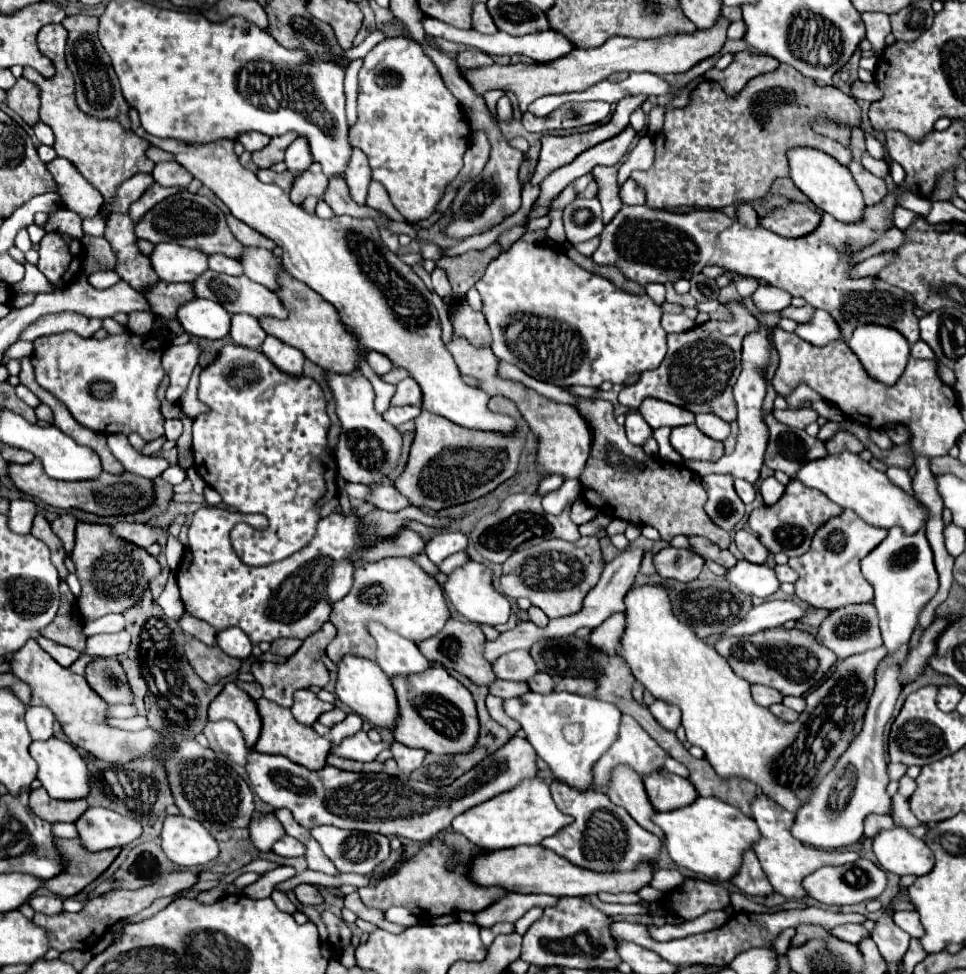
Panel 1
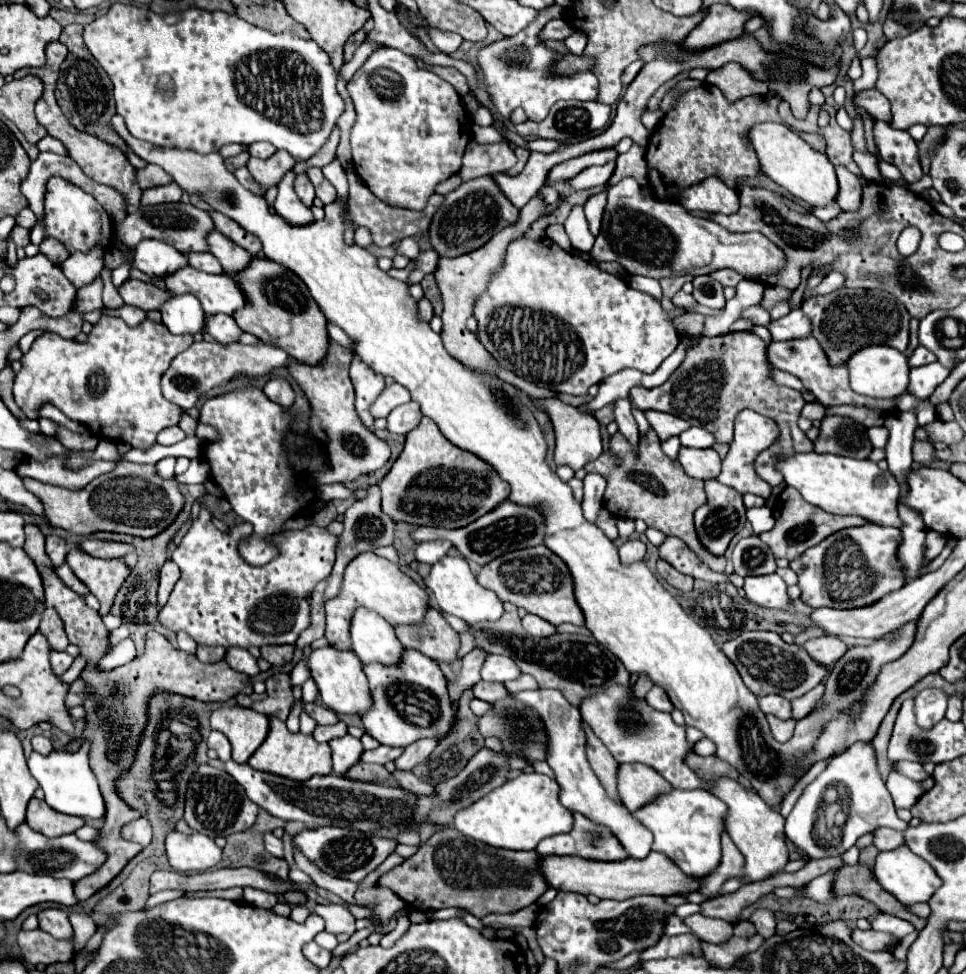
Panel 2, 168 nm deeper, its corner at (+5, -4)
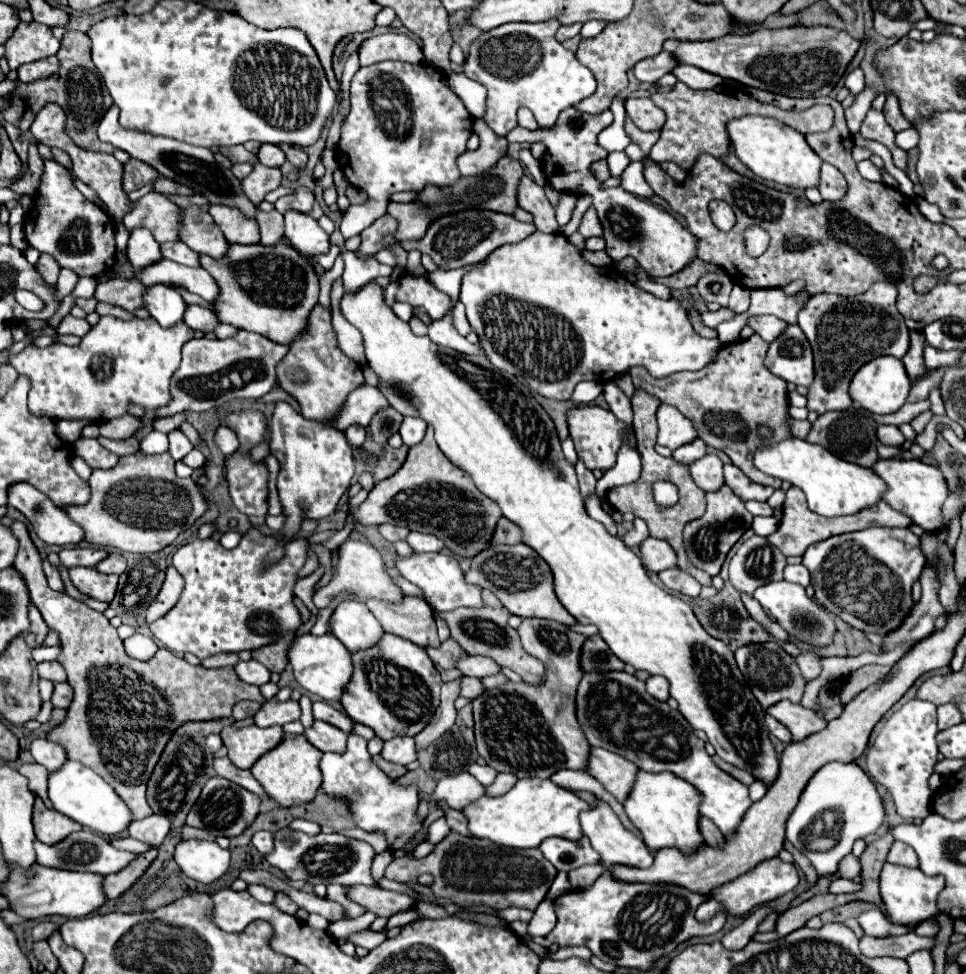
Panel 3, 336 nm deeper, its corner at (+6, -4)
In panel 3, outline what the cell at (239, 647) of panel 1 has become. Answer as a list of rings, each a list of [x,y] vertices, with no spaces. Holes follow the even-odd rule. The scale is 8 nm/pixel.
[[[248,660],[248,662],[238,662],[236,666],[236,674],[240,676],[240,680],[248,682],[248,684],[256,684],[256,686],[262,686],[270,680],[270,670],[266,670],[260,662],[256,660]]]

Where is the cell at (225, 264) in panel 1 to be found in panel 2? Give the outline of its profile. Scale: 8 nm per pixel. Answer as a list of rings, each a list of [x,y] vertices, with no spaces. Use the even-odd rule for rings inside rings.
[[[187,252],[187,262],[189,266],[209,272],[209,274],[223,274],[223,268],[219,264],[219,260],[215,260],[215,256],[211,256],[209,252]]]

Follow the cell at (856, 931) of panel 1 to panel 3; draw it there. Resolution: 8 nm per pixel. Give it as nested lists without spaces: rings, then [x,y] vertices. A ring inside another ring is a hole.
[[[912,930],[902,936],[888,936],[888,938],[872,938],[872,936],[862,936],[860,938],[860,950],[870,956],[892,956],[892,958],[908,958],[912,952],[922,950],[922,948],[932,948],[934,938],[920,938]]]

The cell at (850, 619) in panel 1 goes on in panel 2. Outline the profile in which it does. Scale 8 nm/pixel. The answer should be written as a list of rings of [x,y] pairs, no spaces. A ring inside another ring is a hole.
[[[821,636],[821,638],[813,638],[809,642],[805,642],[803,646],[807,650],[807,654],[821,666],[829,668],[831,664],[835,664],[845,652],[847,646],[839,640],[839,638],[831,638],[831,636]]]

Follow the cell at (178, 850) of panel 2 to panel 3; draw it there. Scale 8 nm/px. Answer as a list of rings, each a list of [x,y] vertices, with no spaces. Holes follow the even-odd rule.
[[[182,840],[176,844],[174,860],[180,870],[196,880],[210,884],[226,874],[230,866],[230,852],[208,840]]]

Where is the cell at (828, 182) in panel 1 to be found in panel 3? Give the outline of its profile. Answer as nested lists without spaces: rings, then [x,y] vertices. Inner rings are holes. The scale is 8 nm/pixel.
[[[744,116],[738,120],[730,120],[726,126],[734,154],[760,178],[784,184],[796,190],[818,188],[818,172],[822,168],[822,158],[806,144],[806,138],[792,130],[790,126],[762,116]]]

